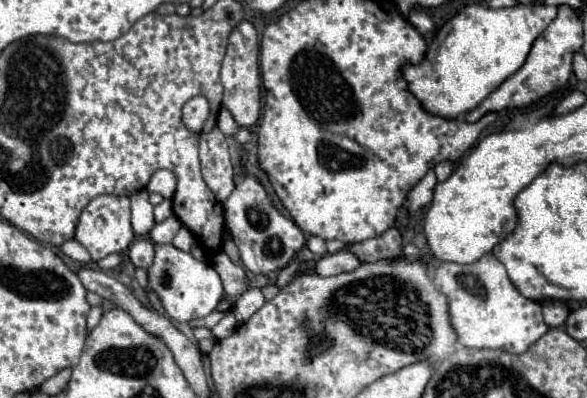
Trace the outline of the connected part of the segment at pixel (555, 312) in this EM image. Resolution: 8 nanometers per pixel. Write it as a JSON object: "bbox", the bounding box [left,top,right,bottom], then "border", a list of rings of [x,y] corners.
{"bbox":[543,302,569,328],"border":[[[553,302],[553,304],[543,304],[543,316],[545,316],[545,322],[549,324],[549,328],[553,328],[553,326],[563,326],[563,322],[565,322],[565,318],[567,318],[567,314],[569,314],[569,308],[565,306],[565,304],[557,304],[557,302]]]}

